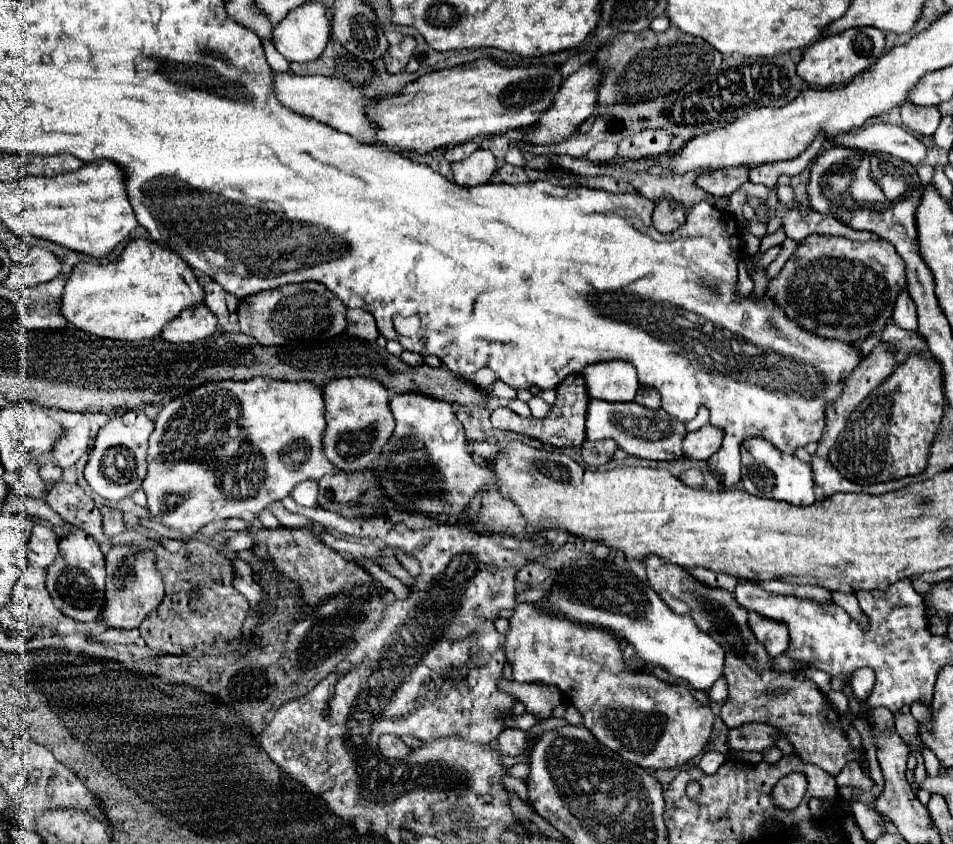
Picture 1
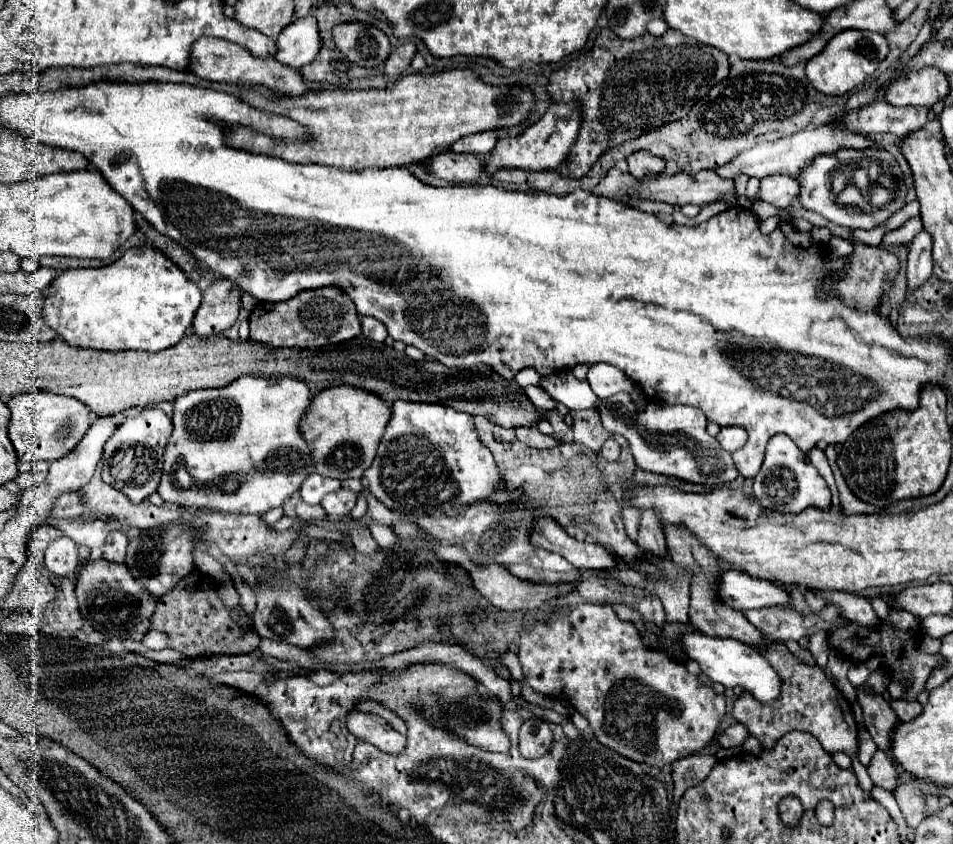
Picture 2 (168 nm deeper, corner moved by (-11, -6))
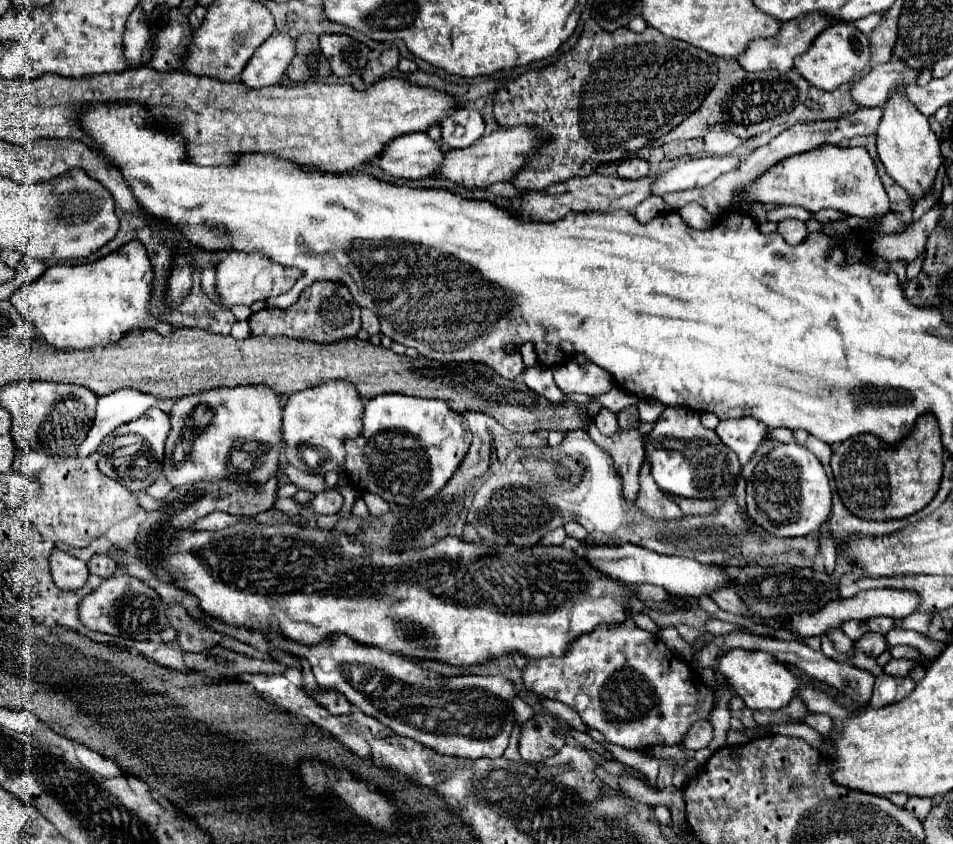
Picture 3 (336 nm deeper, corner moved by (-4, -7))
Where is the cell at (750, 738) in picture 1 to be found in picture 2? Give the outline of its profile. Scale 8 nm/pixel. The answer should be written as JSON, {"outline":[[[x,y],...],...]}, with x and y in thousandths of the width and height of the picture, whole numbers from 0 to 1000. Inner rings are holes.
{"outline":[[[768,858],[768,860],[764,860],[758,870],[756,870],[756,882],[760,884],[760,886],[774,886],[774,884],[779,884],[783,877],[785,877],[785,872],[787,872],[787,867],[783,865],[783,860],[779,860],[779,858]]]}

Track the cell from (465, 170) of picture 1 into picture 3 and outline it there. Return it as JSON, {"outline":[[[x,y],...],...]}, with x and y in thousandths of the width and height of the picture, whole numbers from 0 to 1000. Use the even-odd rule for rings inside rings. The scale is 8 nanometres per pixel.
{"outline":[[[427,158],[404,172],[404,177],[398,181],[396,198],[410,210],[444,212],[456,207],[461,184],[465,184],[465,177],[459,167],[446,158]]]}

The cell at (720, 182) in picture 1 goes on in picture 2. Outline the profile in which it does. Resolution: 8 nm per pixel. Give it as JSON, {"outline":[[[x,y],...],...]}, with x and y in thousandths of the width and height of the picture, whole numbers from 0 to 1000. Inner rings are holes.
{"outline":[[[737,201],[732,206],[709,206],[672,213],[672,235],[693,237],[701,242],[728,242],[741,244],[751,235],[772,227],[770,213],[758,211],[747,201]]]}

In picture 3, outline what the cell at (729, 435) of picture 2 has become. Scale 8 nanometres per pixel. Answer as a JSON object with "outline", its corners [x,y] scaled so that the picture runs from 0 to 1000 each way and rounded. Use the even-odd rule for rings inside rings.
{"outline":[[[778,494],[778,496],[759,496],[750,506],[757,523],[767,530],[773,539],[778,551],[784,551],[792,532],[801,520],[813,520],[817,525],[834,525],[834,518],[830,508],[807,508],[803,501],[790,494]]]}

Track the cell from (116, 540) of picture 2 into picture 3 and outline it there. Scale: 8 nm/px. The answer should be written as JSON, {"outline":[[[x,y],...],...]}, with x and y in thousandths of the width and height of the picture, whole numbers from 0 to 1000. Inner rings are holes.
{"outline":[[[98,658],[91,665],[91,672],[95,681],[104,681],[106,686],[112,686],[123,679],[123,667],[114,658]]]}

